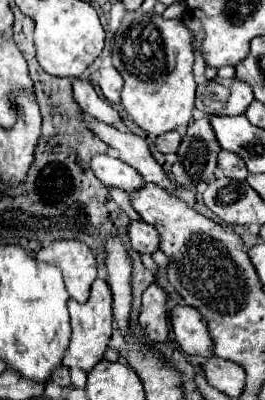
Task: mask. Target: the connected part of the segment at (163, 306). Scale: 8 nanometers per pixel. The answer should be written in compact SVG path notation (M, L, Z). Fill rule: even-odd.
M151 284L143 292L139 324L151 342L167 340L167 332L169 332L169 328L167 328L167 292L161 286Z

